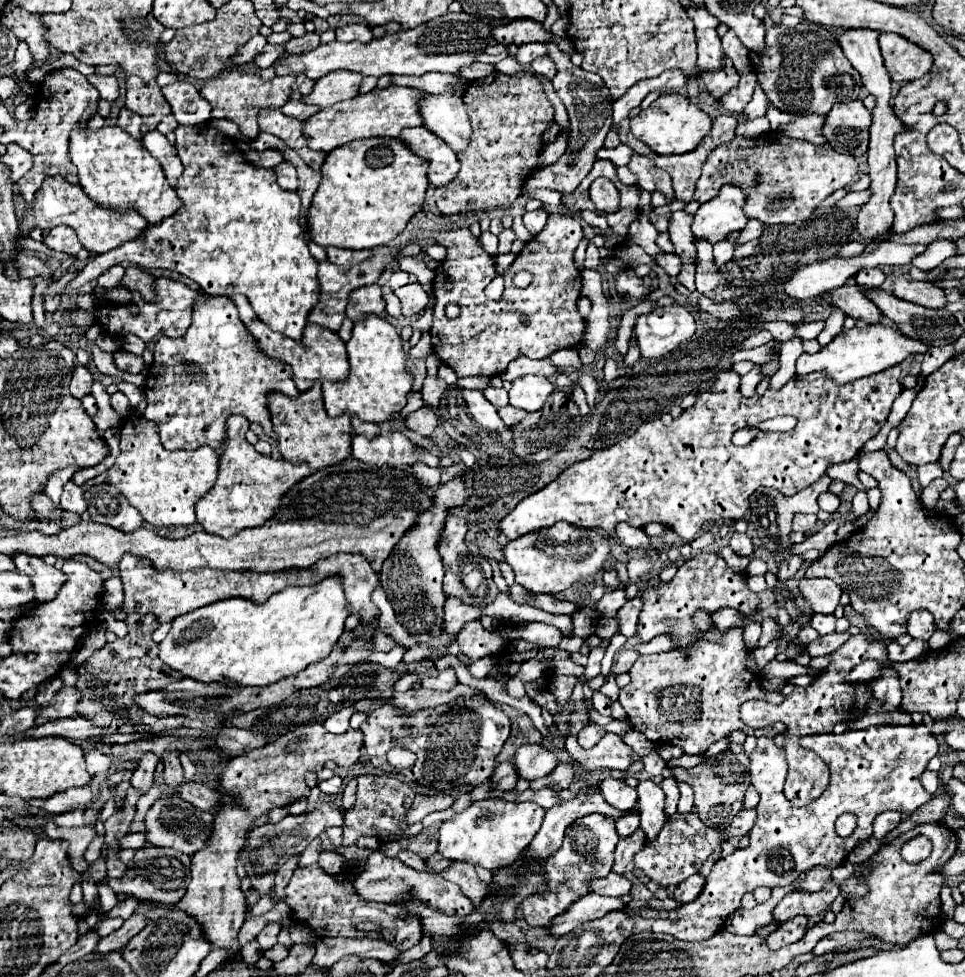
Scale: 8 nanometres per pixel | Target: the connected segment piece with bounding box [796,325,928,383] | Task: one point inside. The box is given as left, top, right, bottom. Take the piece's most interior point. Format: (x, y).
(862, 351)

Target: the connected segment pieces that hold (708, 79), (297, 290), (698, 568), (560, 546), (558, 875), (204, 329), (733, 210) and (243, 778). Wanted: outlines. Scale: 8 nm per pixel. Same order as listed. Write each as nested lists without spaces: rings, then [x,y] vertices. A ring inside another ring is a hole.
[[[724,55],[722,63],[724,63],[724,69],[702,71],[702,75],[700,75],[700,79],[704,81],[706,89],[712,93],[714,99],[720,99],[726,91],[730,91],[734,87],[734,83],[738,83],[738,73],[728,55]]]
[[[208,123],[190,125],[190,127],[180,125],[174,133],[176,133],[176,151],[178,151],[178,157],[180,157],[180,161],[182,161],[182,165],[184,165],[184,171],[182,171],[182,175],[180,175],[180,179],[178,179],[178,183],[176,183],[174,189],[176,189],[176,193],[180,195],[180,199],[184,201],[184,205],[182,205],[170,219],[164,219],[160,225],[150,225],[150,227],[146,229],[146,235],[144,235],[142,239],[124,243],[124,245],[118,247],[118,249],[112,249],[112,251],[108,251],[108,253],[104,253],[104,255],[92,257],[92,259],[88,261],[88,265],[76,275],[76,279],[72,279],[72,281],[68,283],[68,289],[76,289],[76,287],[82,287],[84,283],[90,283],[90,281],[98,279],[98,277],[100,277],[102,273],[106,273],[112,265],[118,265],[118,263],[122,263],[122,261],[130,261],[130,263],[134,263],[134,265],[138,265],[138,267],[142,267],[142,269],[152,269],[152,267],[154,267],[154,269],[172,269],[172,271],[176,271],[176,273],[180,273],[180,275],[186,275],[186,277],[192,279],[192,281],[196,281],[196,283],[202,287],[204,293],[210,293],[210,295],[234,295],[234,293],[242,293],[242,295],[246,295],[248,301],[250,301],[250,305],[252,305],[252,309],[254,309],[254,313],[256,313],[256,317],[258,317],[260,321],[264,321],[272,331],[278,331],[278,333],[282,333],[282,335],[286,335],[286,337],[290,337],[290,339],[294,339],[294,341],[300,341],[300,339],[302,339],[302,331],[304,331],[304,327],[306,327],[306,323],[308,323],[308,315],[310,315],[310,311],[314,309],[314,305],[318,303],[320,287],[318,287],[318,261],[316,261],[316,259],[310,255],[310,251],[308,251],[306,233],[304,233],[304,229],[302,229],[302,225],[300,225],[300,219],[298,219],[298,217],[300,217],[300,197],[298,197],[298,193],[296,193],[296,191],[284,191],[284,189],[276,183],[272,169],[262,169],[262,167],[254,167],[254,165],[246,163],[246,161],[242,159],[242,153],[240,153],[240,149],[238,149],[235,140],[226,135],[222,135],[216,127],[212,127],[212,125],[208,125]]]
[[[702,551],[692,559],[688,559],[678,569],[676,577],[668,583],[662,583],[660,577],[652,577],[648,581],[646,591],[642,593],[642,601],[644,607],[636,631],[640,643],[648,643],[658,635],[668,635],[670,639],[676,641],[676,649],[692,647],[700,639],[700,629],[692,623],[692,615],[696,611],[704,611],[712,615],[724,607],[732,607],[740,615],[750,615],[756,613],[760,605],[760,597],[748,589],[746,573],[732,571],[726,565],[726,561],[712,551]]]
[[[556,523],[548,531],[534,531],[522,539],[510,541],[504,549],[506,563],[516,573],[516,583],[534,593],[562,593],[566,589],[588,585],[604,567],[610,543],[594,529],[576,529],[568,523]]]
[[[586,815],[574,821],[566,829],[566,837],[558,855],[550,857],[544,865],[546,889],[538,895],[530,895],[520,903],[522,915],[530,927],[550,927],[552,919],[562,915],[574,901],[590,893],[590,881],[606,877],[612,871],[614,847],[618,843],[618,833],[614,819],[604,819],[604,815]]]
[[[226,297],[198,299],[198,307],[194,307],[192,325],[186,331],[186,335],[182,339],[162,337],[156,343],[154,363],[150,367],[150,373],[146,375],[142,393],[148,403],[144,419],[158,425],[160,443],[168,451],[178,451],[178,449],[192,451],[202,445],[208,445],[216,453],[222,453],[222,443],[226,441],[226,421],[230,415],[242,415],[248,421],[256,421],[262,425],[268,437],[274,437],[266,397],[270,393],[284,393],[288,397],[300,395],[300,391],[292,381],[290,367],[258,353],[258,347],[254,347],[254,339],[246,335],[246,327],[242,327],[242,321],[238,319],[238,309]]]
[[[722,187],[718,197],[700,205],[692,221],[694,243],[706,239],[714,245],[724,241],[730,233],[742,231],[748,223],[746,215],[742,215],[742,203],[744,195],[740,187]]]
[[[312,723],[278,737],[262,749],[250,751],[248,755],[234,757],[228,761],[226,771],[220,779],[220,791],[236,797],[238,805],[224,805],[218,809],[218,813],[214,813],[214,835],[210,837],[206,849],[198,851],[198,855],[192,857],[190,887],[182,901],[176,905],[176,909],[182,909],[200,923],[202,933],[212,945],[212,949],[226,949],[230,953],[226,961],[240,959],[238,931],[246,919],[246,895],[240,889],[236,861],[240,849],[244,847],[252,821],[258,815],[272,811],[274,807],[292,805],[296,799],[310,795],[304,777],[308,771],[320,771],[326,761],[334,761],[340,767],[354,765],[360,757],[362,745],[362,731],[350,729],[344,735],[332,735],[320,723]]]

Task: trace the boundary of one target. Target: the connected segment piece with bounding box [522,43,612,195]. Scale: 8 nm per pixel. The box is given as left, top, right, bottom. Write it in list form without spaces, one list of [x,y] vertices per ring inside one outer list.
[[[548,43],[548,55],[554,57],[554,63],[558,67],[558,73],[552,79],[552,83],[554,83],[554,91],[558,93],[558,97],[566,105],[572,133],[568,139],[568,151],[560,157],[560,161],[546,167],[546,169],[534,169],[524,183],[522,195],[530,193],[530,189],[542,189],[542,187],[556,189],[560,193],[574,191],[578,187],[578,183],[586,177],[590,167],[594,165],[596,153],[598,153],[598,149],[602,149],[606,133],[610,131],[610,125],[612,125],[612,97],[610,97],[610,91],[604,85],[604,81],[594,73],[588,73],[588,71],[582,71],[580,67],[574,67],[570,57],[562,55],[562,51],[558,51],[558,47],[554,47],[554,43]]]

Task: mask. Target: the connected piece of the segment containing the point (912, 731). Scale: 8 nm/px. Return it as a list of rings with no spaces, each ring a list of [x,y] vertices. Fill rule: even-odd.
[[[876,725],[864,731],[844,731],[842,735],[808,735],[802,737],[800,743],[814,749],[828,763],[830,785],[826,791],[818,801],[812,801],[806,807],[794,807],[782,793],[788,773],[784,749],[776,747],[768,737],[760,737],[756,749],[750,753],[750,777],[760,793],[756,827],[750,831],[750,847],[738,849],[718,861],[706,877],[702,895],[678,909],[680,921],[666,923],[666,919],[656,919],[652,923],[654,933],[670,933],[684,941],[708,939],[724,927],[730,913],[740,909],[744,893],[754,891],[756,887],[786,887],[798,879],[800,873],[810,871],[816,865],[828,869],[838,867],[858,841],[872,835],[872,821],[878,813],[894,809],[910,815],[914,807],[922,807],[922,803],[932,799],[918,779],[928,761],[938,753],[938,741],[926,725]],[[846,811],[858,817],[858,827],[854,835],[840,837],[834,831],[834,821]]]

